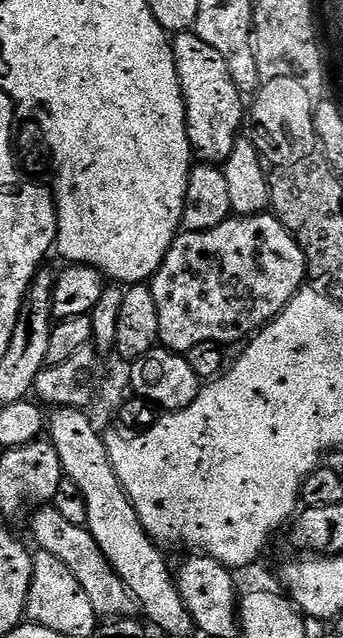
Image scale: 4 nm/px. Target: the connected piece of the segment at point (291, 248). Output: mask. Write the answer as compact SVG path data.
M233 215L214 230L181 231L170 246L166 258L150 281L154 306L158 306L160 344L172 352L187 354L198 342L214 342L221 346L247 341L264 325L276 319L279 312L305 287L308 260L300 243L277 216Z

